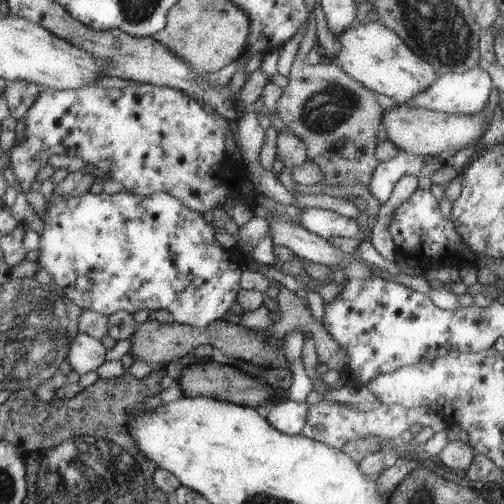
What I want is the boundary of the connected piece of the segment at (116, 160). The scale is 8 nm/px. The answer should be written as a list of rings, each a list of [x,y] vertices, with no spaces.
[[[150,83],[136,84],[136,86],[126,86],[125,88],[105,89],[96,84],[83,86],[78,90],[56,90],[48,87],[40,92],[40,96],[36,96],[36,102],[32,104],[32,108],[28,110],[25,119],[25,133],[22,140],[17,139],[12,150],[10,150],[10,163],[8,168],[16,177],[16,182],[20,184],[23,194],[29,194],[29,190],[34,186],[34,181],[40,168],[48,164],[48,160],[54,155],[66,154],[66,156],[80,156],[88,166],[96,166],[100,170],[104,170],[112,180],[120,182],[124,186],[124,192],[132,192],[138,196],[152,196],[154,192],[168,192],[170,196],[176,196],[176,200],[180,200],[186,208],[192,208],[194,212],[204,215],[206,212],[211,212],[214,208],[221,207],[222,209],[232,206],[234,202],[243,202],[243,197],[240,187],[243,182],[248,179],[248,175],[242,175],[242,160],[232,160],[228,151],[226,151],[226,134],[228,134],[228,121],[220,116],[212,116],[210,112],[206,112],[196,99],[192,99],[187,93],[168,88],[167,86],[156,86]]]

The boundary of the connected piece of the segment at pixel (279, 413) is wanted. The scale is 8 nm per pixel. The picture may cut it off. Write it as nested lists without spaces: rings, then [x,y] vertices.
[[[288,398],[270,404],[265,419],[276,429],[287,435],[301,434],[308,416],[308,403],[290,401]]]

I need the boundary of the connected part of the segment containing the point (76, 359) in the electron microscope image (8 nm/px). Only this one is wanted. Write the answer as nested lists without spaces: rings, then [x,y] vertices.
[[[77,333],[69,344],[69,350],[65,354],[70,367],[77,374],[87,374],[96,370],[107,361],[108,349],[100,339],[88,336],[88,334]]]

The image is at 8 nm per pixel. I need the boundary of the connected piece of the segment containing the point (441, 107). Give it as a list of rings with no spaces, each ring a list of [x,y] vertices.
[[[485,65],[474,66],[468,72],[462,74],[444,73],[440,78],[428,86],[424,92],[416,94],[412,100],[405,104],[414,108],[424,108],[424,110],[440,111],[446,114],[458,114],[458,116],[476,116],[486,108],[488,98],[492,90],[496,88]]]

